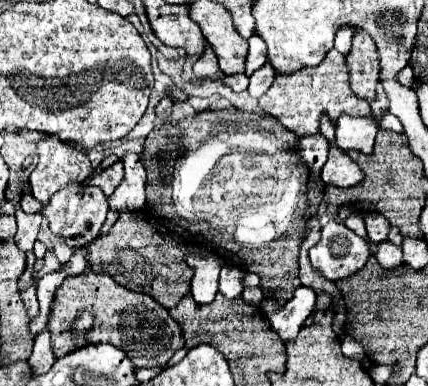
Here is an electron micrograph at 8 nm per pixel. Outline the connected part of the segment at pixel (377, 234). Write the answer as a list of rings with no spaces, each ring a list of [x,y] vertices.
[[[373,212],[373,214],[367,214],[367,216],[365,216],[365,228],[367,228],[369,240],[371,240],[373,244],[379,244],[381,240],[387,238],[389,222],[387,222],[383,216],[379,216],[377,212]]]

